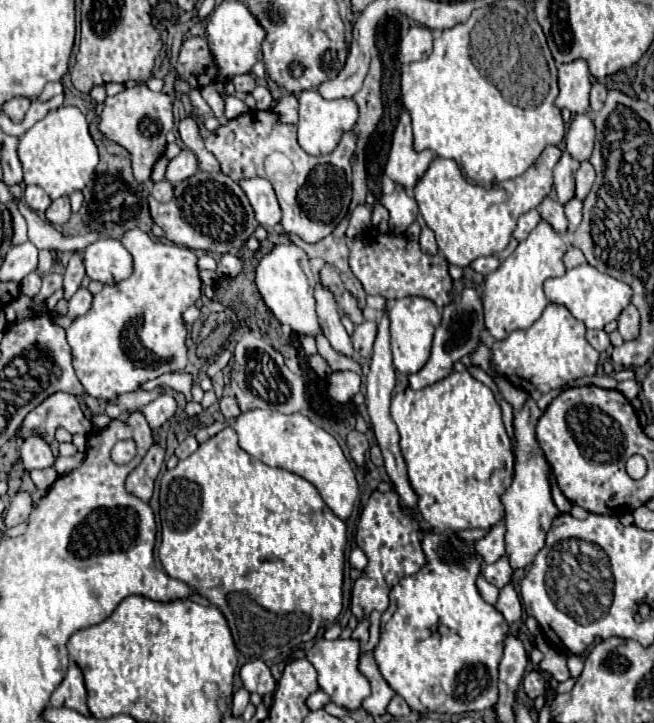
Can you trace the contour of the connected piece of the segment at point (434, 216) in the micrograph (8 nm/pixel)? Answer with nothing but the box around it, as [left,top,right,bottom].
[414,146,562,268]

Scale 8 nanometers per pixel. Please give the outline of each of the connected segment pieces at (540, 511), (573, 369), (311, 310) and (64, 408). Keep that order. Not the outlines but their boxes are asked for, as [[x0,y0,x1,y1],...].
[[502,398,560,570],[490,304,600,394],[256,242,320,334],[20,392,92,442]]

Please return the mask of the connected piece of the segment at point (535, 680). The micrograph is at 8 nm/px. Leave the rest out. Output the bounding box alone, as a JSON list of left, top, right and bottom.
[524,670,546,698]

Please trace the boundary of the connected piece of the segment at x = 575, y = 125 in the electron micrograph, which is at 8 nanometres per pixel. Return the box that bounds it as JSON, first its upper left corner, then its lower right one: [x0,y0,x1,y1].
[566,114,594,160]

